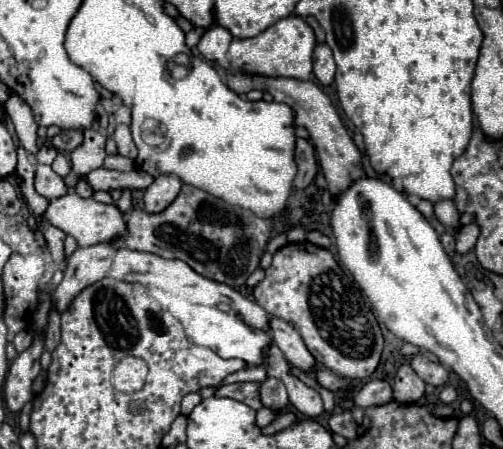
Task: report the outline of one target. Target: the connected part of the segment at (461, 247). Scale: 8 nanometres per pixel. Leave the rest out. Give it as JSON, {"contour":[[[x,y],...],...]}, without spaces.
{"contour":[[[475,223],[465,225],[465,227],[459,227],[457,233],[455,233],[455,239],[457,239],[455,251],[459,255],[465,255],[465,253],[473,251],[475,249],[475,243],[477,243],[477,237],[479,237],[479,227]]]}

